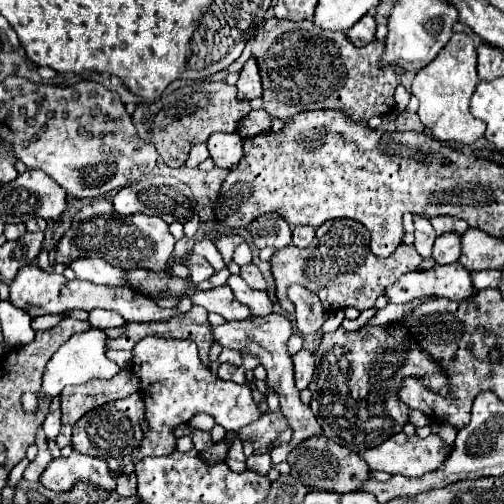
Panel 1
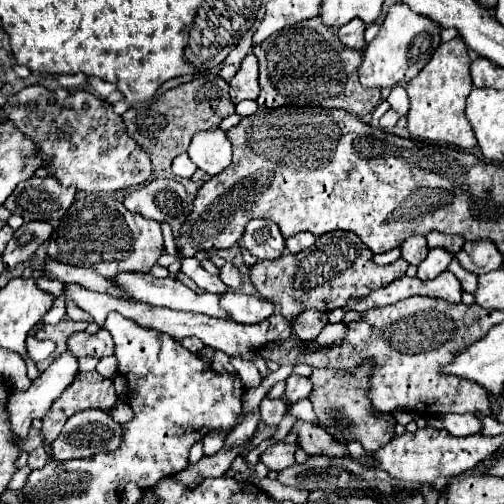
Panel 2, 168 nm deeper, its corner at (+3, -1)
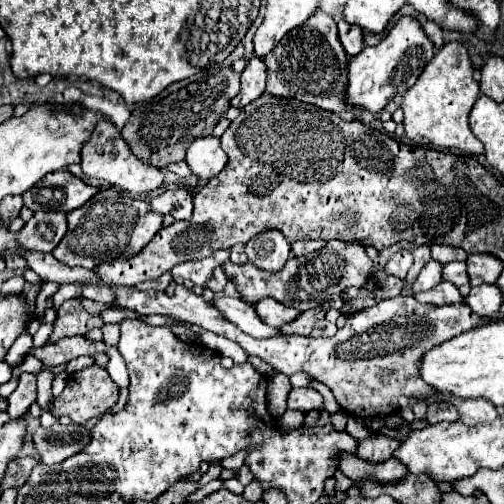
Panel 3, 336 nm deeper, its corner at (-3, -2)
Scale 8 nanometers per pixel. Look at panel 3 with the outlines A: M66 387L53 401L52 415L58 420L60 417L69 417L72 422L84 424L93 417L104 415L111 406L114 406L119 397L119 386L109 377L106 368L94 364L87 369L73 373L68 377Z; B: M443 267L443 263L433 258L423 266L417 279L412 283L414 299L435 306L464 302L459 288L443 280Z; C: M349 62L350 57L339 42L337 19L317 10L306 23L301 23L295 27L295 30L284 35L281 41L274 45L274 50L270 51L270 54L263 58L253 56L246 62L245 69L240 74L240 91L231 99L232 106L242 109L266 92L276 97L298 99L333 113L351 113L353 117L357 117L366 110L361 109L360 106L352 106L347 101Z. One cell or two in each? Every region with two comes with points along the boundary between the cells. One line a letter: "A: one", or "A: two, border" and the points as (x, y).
A: one
B: two, border (442, 280), (429, 289), (413, 292)
C: two, border (263, 58), (265, 66), (265, 91)

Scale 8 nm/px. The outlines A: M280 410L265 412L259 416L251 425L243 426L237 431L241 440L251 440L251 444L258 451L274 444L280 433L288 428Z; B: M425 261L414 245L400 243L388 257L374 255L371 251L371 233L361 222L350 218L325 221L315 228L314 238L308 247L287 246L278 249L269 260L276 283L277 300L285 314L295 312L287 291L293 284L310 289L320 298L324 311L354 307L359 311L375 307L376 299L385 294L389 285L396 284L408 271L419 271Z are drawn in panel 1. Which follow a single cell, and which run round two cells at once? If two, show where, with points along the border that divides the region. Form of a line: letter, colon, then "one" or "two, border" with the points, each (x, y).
A: one
B: one

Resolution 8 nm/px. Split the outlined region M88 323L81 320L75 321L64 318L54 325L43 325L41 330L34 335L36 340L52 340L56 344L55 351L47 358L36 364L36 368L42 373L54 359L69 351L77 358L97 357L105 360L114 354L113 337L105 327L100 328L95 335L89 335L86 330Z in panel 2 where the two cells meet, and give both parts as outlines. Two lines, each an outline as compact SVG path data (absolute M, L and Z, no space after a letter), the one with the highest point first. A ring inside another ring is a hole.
M64 318L61 322L54 325L43 325L41 330L37 331L34 335L36 340L52 340L56 344L55 351L47 358L36 364L36 368L42 373L49 365L54 362L54 359L59 358L61 354L67 351L66 342L68 342L69 336L86 330L88 323L81 320L75 321L69 318Z
M105 327L100 329L95 335L81 331L69 336L66 342L67 351L77 358L82 356L95 356L101 360L109 358L114 354L113 337Z

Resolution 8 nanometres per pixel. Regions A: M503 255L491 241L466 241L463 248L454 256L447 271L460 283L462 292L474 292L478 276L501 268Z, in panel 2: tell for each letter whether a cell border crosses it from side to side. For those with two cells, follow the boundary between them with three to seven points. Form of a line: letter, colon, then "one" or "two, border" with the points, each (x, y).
A: two, border (456, 256), (457, 261), (477, 277)

